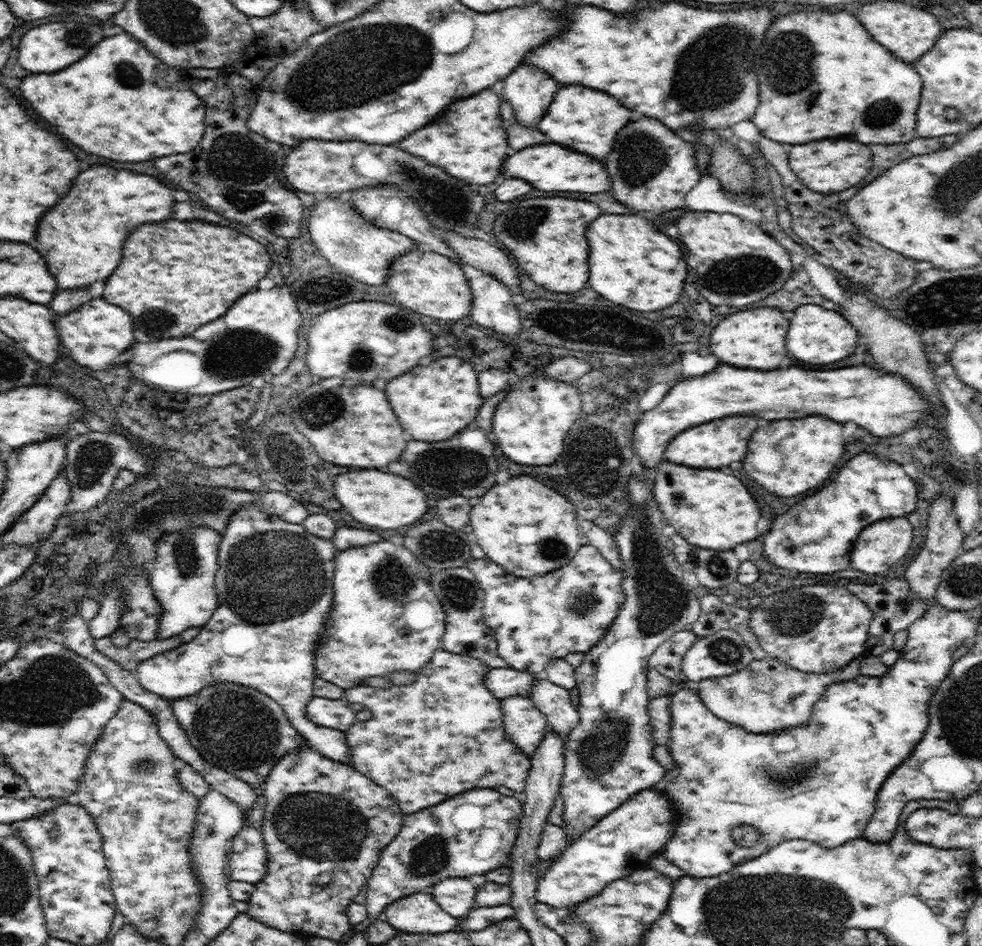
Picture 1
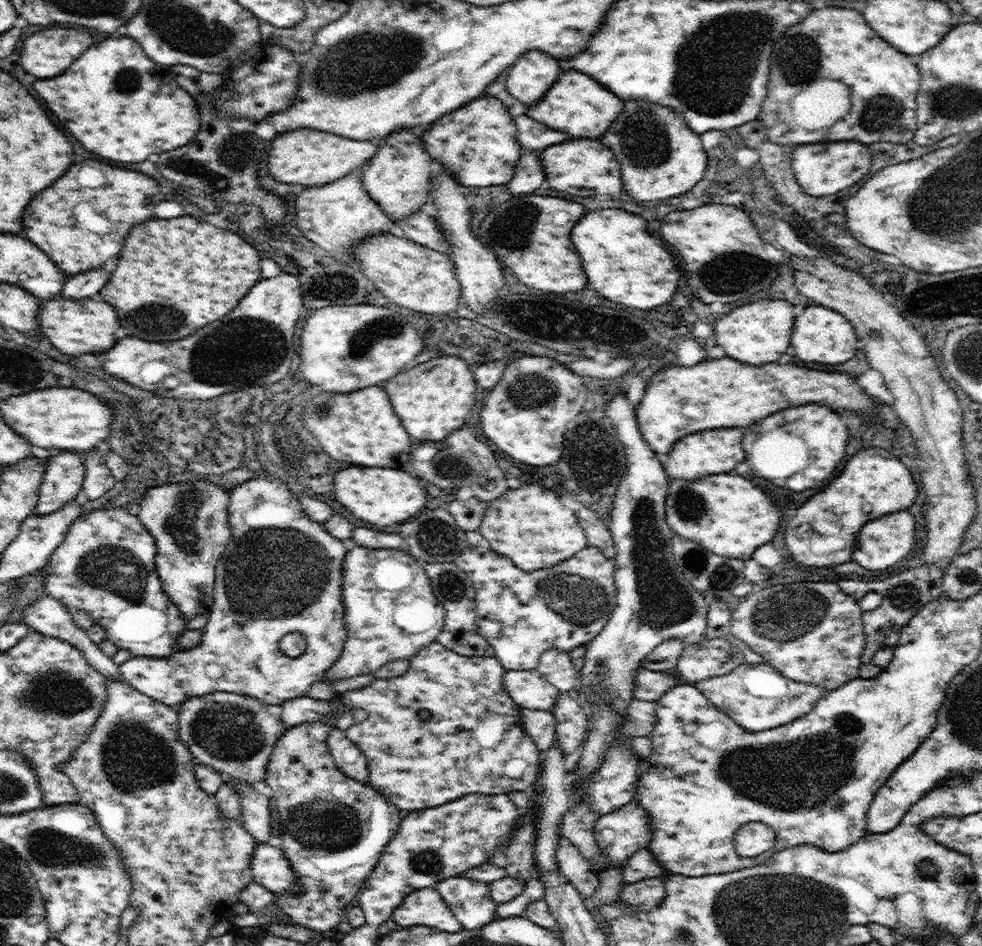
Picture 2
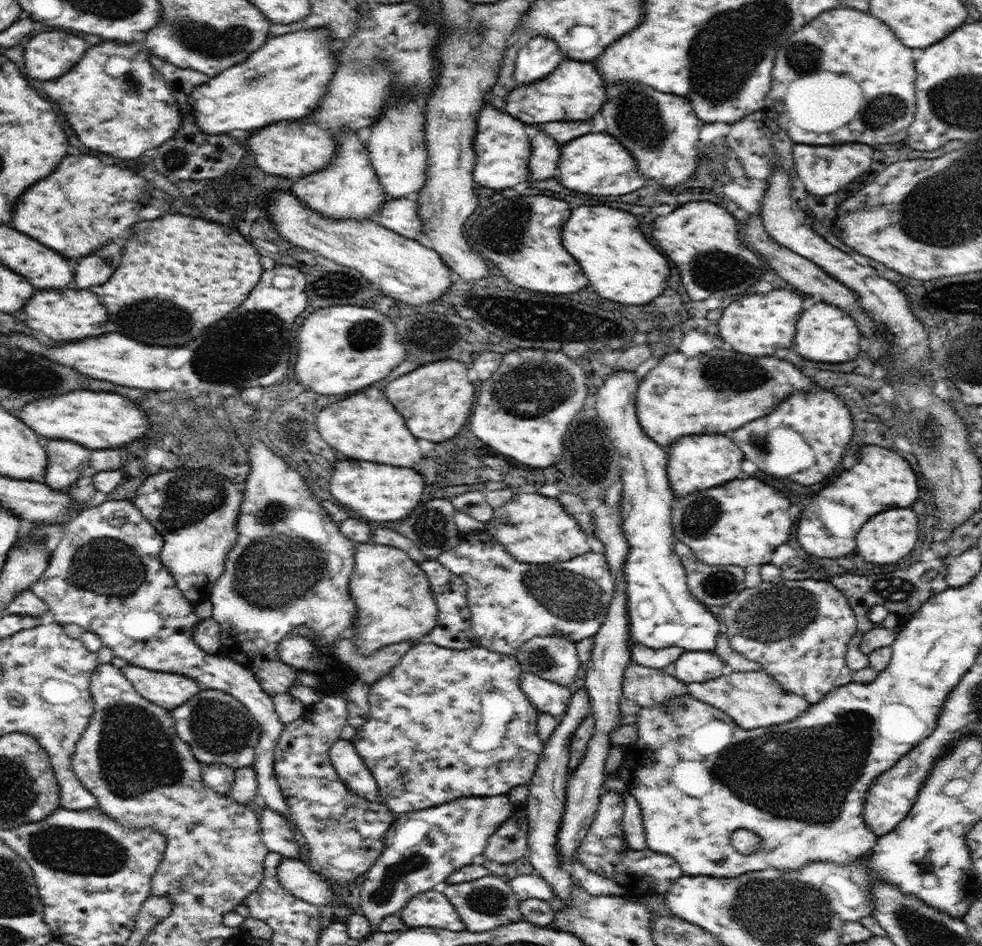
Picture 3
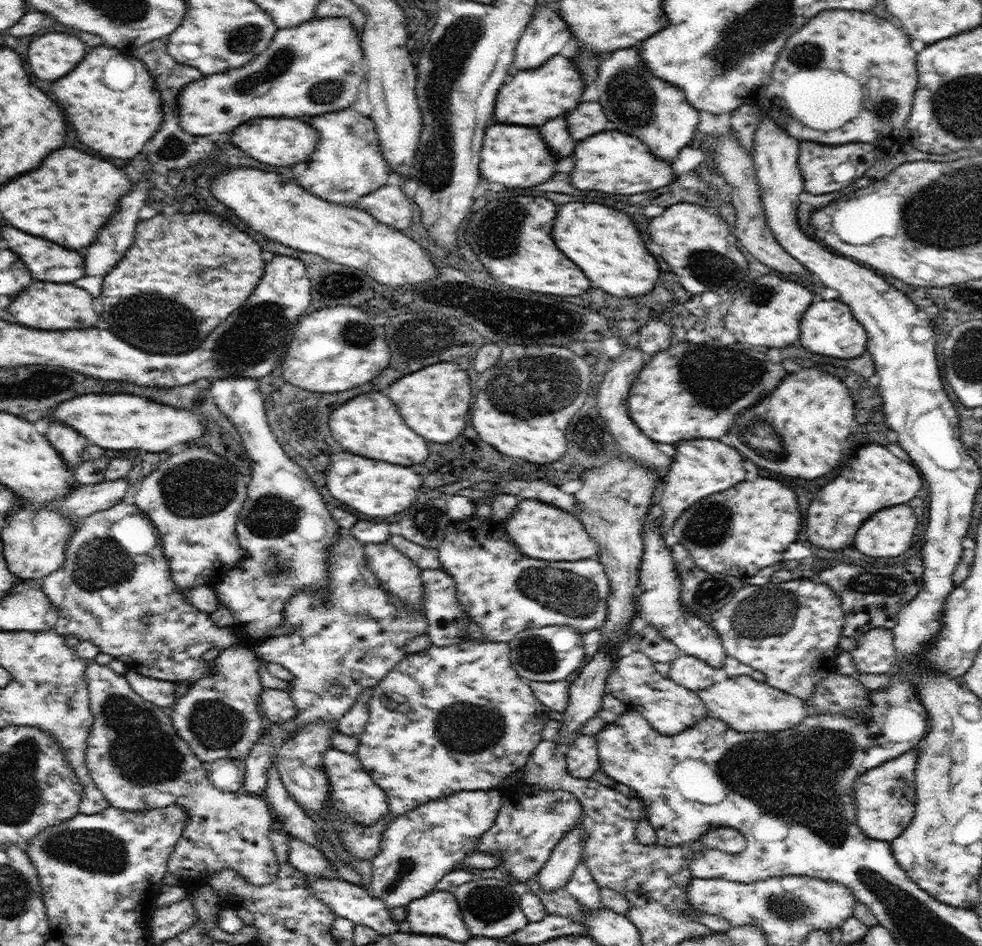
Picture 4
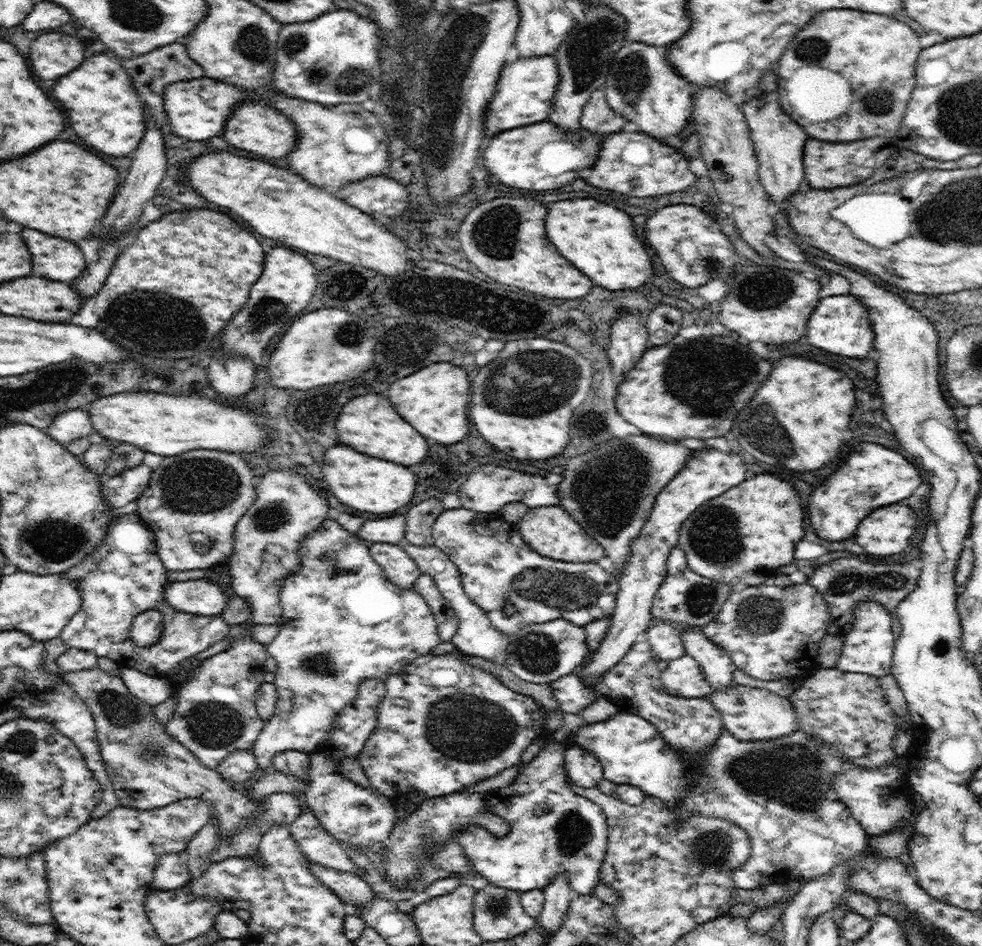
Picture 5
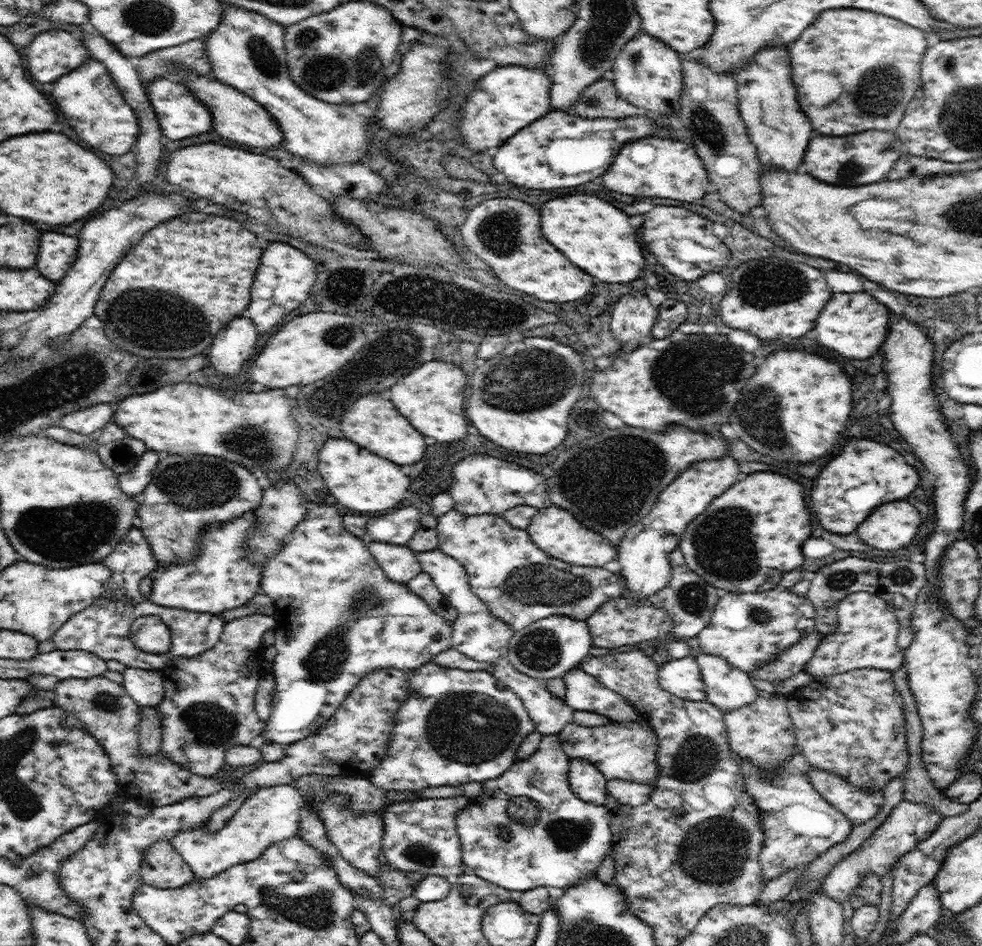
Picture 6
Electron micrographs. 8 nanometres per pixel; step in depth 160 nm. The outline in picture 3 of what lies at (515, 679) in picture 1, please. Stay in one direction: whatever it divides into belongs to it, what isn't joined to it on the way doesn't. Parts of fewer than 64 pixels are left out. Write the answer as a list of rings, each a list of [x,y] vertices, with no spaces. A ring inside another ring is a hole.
[[[525,670],[520,677],[520,688],[539,712],[550,713],[558,720],[565,715],[572,696],[567,686],[544,680]]]

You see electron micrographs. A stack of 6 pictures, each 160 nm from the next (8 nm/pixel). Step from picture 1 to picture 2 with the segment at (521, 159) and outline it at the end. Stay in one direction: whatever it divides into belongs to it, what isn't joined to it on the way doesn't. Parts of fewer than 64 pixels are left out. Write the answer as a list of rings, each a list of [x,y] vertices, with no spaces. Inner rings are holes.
[[[566,140],[546,148],[540,158],[546,168],[546,180],[554,190],[574,196],[590,196],[596,192],[616,194],[622,190],[622,172],[616,156],[596,140]]]

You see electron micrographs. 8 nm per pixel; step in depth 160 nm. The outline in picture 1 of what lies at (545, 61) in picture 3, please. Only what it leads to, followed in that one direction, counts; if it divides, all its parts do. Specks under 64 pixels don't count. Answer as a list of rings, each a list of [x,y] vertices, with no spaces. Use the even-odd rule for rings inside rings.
[[[522,63],[503,81],[500,96],[510,104],[516,120],[524,126],[536,126],[540,122],[554,101],[554,94],[563,86],[547,72]]]

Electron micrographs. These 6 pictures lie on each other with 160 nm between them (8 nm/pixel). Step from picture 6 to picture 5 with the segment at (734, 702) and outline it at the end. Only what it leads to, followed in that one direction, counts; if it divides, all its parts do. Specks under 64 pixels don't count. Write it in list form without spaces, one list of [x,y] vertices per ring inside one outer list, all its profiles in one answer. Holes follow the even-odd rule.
[[[679,628],[686,654],[698,662],[711,688],[722,690],[735,684],[733,674],[736,666],[728,652],[708,640],[700,628]]]

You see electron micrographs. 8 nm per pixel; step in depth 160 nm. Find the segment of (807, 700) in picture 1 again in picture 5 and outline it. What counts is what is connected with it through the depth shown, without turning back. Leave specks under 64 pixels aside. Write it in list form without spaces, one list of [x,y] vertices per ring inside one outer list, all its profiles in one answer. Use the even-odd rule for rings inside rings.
[[[731,684],[722,690],[712,689],[706,698],[719,710],[723,728],[742,742],[790,736],[799,728],[792,702],[768,689]]]

